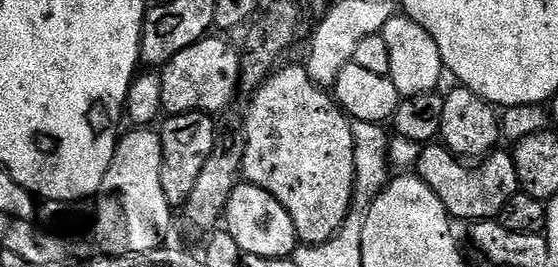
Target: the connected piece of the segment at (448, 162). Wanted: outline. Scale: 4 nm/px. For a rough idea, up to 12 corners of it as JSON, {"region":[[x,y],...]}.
{"region":[[444,144],[415,173],[450,219],[500,219],[521,190],[504,148],[473,165]]}

